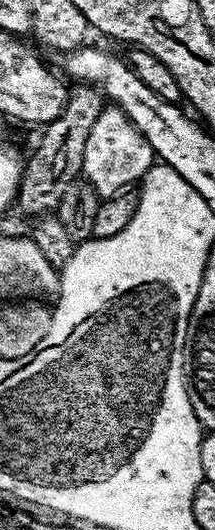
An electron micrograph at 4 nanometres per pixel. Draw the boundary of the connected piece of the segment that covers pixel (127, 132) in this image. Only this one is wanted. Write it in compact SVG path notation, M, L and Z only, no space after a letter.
M112 104L106 105L99 112L99 120L91 128L91 136L87 136L87 148L83 153L81 174L84 181L92 184L93 191L102 199L109 198L113 194L122 193L132 184L140 183L155 165L155 155L151 144L131 124L129 117L121 109Z

